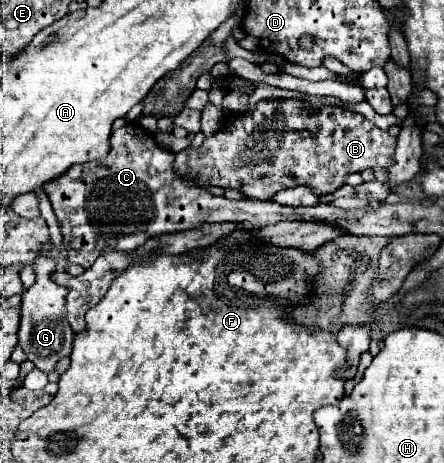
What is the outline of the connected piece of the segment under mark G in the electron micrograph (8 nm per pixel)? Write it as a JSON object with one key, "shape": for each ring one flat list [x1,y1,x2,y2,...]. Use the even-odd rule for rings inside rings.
{"shape":[[38,256,32,262,32,270,36,274,36,282,22,292,22,312,20,312,20,330,18,342,28,356,28,360,42,372,52,372,56,362,62,356,70,356,74,332,70,324,66,324,66,288,54,284,50,280,50,272,54,272,54,258]]}

